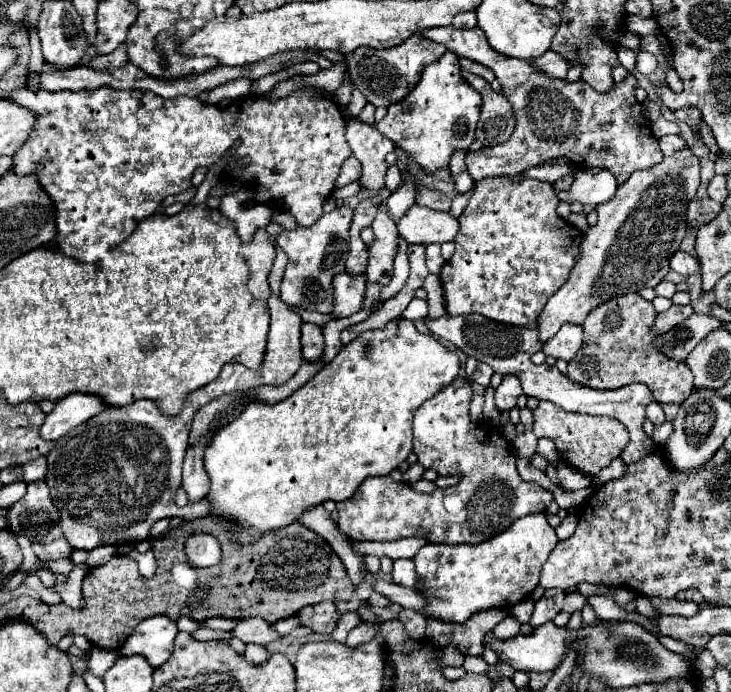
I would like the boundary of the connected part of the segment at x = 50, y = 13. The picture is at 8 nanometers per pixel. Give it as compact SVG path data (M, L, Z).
M47 1L45 3L37 29L39 29L43 57L47 63L51 63L55 67L75 67L81 63L83 55L89 49L89 41L87 41L87 35L81 25L83 25L83 21L71 1Z

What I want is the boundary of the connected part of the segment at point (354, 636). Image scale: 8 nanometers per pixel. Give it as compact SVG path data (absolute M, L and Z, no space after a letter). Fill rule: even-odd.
M363 621L357 629L353 629L353 631L349 633L349 637L347 637L345 645L347 645L347 647L359 647L359 645L363 645L363 643L371 641L371 639L373 639L373 635L375 635L375 625L371 625L371 623Z

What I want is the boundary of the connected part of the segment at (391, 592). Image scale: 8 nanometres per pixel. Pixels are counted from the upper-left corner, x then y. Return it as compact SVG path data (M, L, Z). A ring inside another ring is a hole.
M377 581L375 591L385 593L393 603L399 603L401 607L413 609L417 613L419 613L419 609L425 607L425 601L421 601L421 595L415 589L409 589L409 587L399 587L399 585L393 585L393 583Z

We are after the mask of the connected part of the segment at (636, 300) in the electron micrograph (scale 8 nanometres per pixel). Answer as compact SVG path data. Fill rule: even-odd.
M633 293L625 295L625 297L615 297L613 301L607 301L605 305L599 305L597 309L593 309L593 313L589 313L589 317L585 319L583 345L581 345L577 357L573 361L569 361L567 377L577 385L597 389L597 391L619 389L619 387L625 387L631 383L643 383L653 391L657 403L683 403L693 391L693 375L685 361L675 361L659 349L659 345L657 345L659 333L655 333L655 327L653 327L655 317L657 317L657 311L655 311L653 303L645 301L641 295L633 295Z

